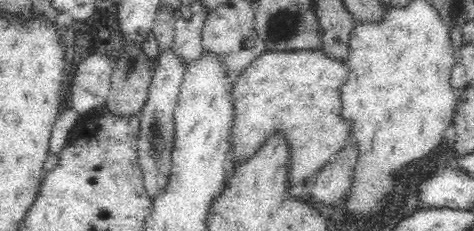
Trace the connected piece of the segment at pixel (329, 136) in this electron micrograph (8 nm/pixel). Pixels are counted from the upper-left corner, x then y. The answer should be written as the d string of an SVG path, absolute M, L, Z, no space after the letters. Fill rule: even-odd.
M300 50L297 52L268 51L261 53L248 68L239 75L232 87L233 100L232 127L228 156L234 165L240 165L249 160L270 135L282 135L290 149L288 161L288 181L296 185L298 181L309 185L310 179L330 161L334 153L347 146L350 124L340 118L340 89L347 81L349 74L346 63L331 60L322 50Z

